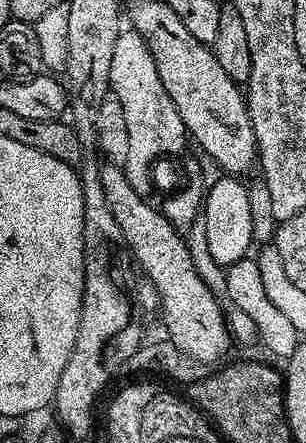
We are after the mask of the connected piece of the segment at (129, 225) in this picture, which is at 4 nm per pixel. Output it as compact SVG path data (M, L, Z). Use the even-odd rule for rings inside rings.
M104 161L100 164L100 172L106 205L110 205L110 213L114 213L114 221L118 221L122 229L128 250L134 256L139 270L141 267L148 274L153 289L160 294L160 311L164 314L167 338L175 349L196 358L200 365L219 364L228 346L233 346L234 336L229 320L224 320L221 300L210 293L198 269L194 269L185 236L176 232L179 231L177 224L163 210L151 207L149 200L138 194L130 181L126 181L123 167Z

